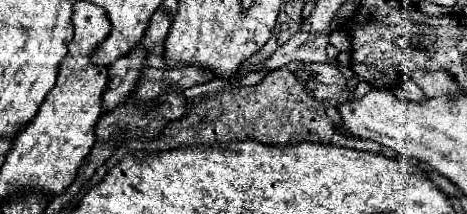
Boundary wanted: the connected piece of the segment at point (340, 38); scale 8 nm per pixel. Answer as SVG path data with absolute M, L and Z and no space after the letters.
M333 31L329 43L340 51L350 51L351 49L349 36L343 31Z

